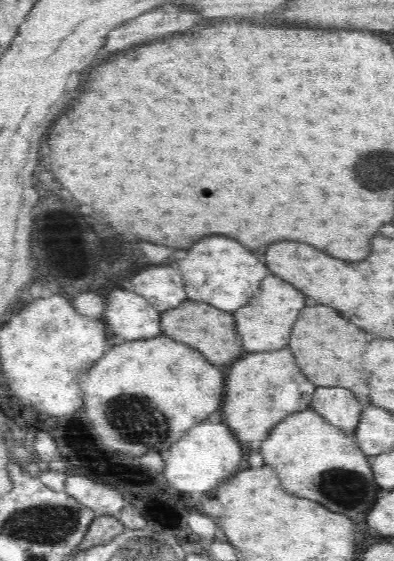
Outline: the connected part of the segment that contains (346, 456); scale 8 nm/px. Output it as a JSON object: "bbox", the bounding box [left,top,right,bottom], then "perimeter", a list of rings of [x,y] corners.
{"bbox":[262,408,378,518],"perimeter":[[[308,408],[286,416],[280,424],[275,424],[270,436],[262,442],[262,456],[268,466],[272,466],[282,482],[282,488],[314,500],[332,512],[356,518],[358,514],[368,514],[374,506],[374,500],[378,496],[378,484],[374,484],[374,473],[366,459],[366,455],[360,450],[352,435],[345,433],[341,428],[332,426],[323,416],[320,416],[314,409]]]}

